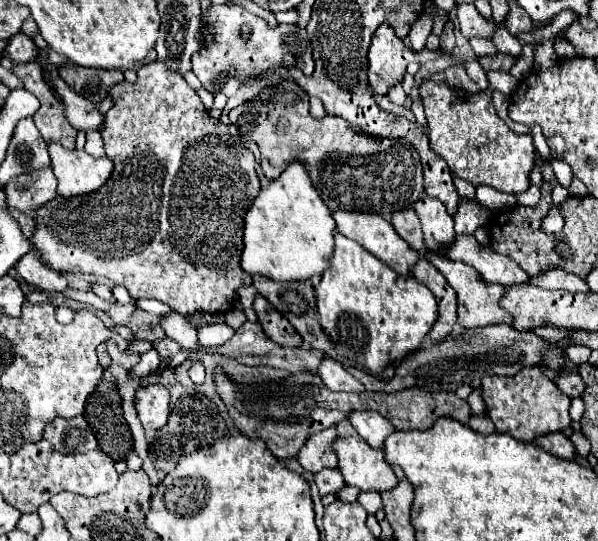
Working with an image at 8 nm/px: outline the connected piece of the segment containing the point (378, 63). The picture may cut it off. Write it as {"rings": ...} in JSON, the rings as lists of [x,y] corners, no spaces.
{"rings":[[[382,23],[376,29],[368,51],[368,79],[372,91],[380,95],[388,93],[396,83],[402,81],[408,63],[419,61],[422,65],[436,59],[440,54],[440,49],[429,51],[425,48],[420,52],[412,51],[404,45],[400,37],[396,37],[390,25]]]}

